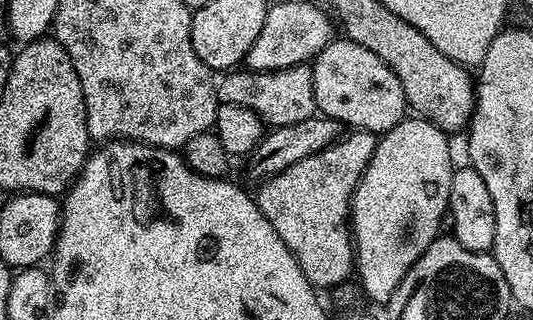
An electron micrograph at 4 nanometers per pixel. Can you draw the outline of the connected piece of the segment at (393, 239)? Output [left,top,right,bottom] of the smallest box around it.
[349,116,453,304]

